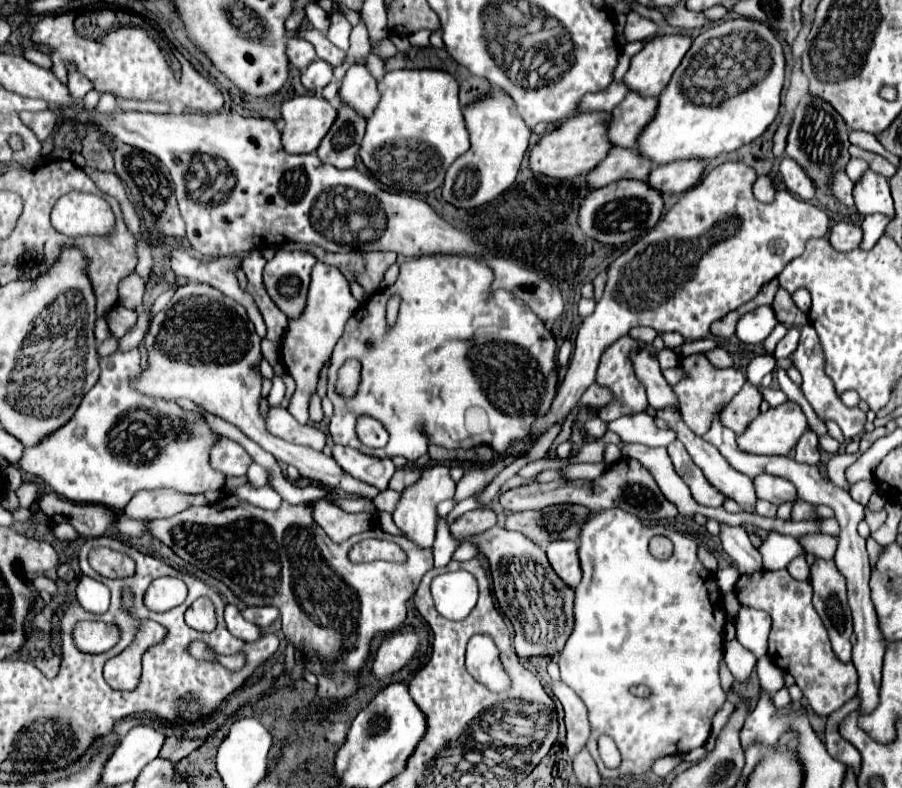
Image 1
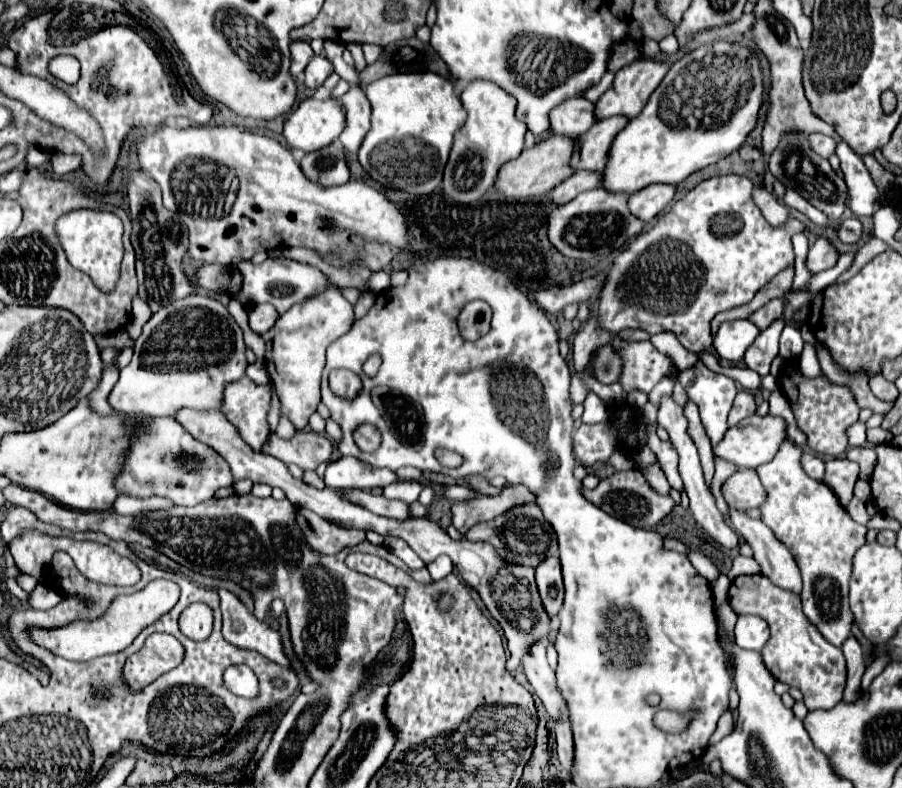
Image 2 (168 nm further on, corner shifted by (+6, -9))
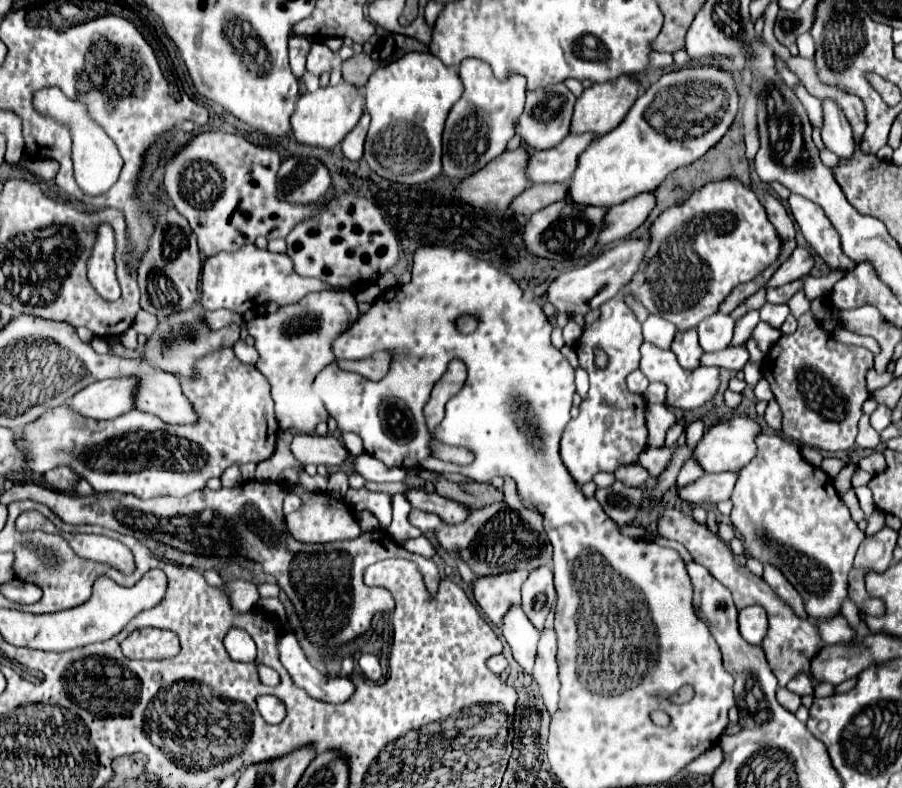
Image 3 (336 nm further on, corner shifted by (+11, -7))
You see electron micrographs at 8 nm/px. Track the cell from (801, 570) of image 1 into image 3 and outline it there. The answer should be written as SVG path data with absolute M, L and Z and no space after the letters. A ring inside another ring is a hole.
M764 566L764 576L762 576L762 578L770 584L770 588L772 588L800 618L806 618L804 602L800 600L800 594L796 592L796 588L792 588L792 584L788 584L786 576L784 576L780 570L776 570L776 568L772 568L772 566Z

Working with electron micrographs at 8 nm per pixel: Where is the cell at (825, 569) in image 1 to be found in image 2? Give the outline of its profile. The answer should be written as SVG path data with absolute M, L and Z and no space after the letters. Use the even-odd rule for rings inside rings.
M785 440L779 446L777 456L757 468L757 476L767 492L759 512L761 520L789 548L801 570L805 616L833 646L841 646L849 638L853 624L853 612L849 610L847 598L851 560L855 550L867 542L867 528L851 520L849 512L839 504L827 484L805 474L801 468L801 454L803 450L795 442Z

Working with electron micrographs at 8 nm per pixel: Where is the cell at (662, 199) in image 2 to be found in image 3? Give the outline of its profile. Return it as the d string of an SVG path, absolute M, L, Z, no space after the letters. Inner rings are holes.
M644 192L644 196L634 196L624 204L616 204L616 208L610 208L606 216L606 226L600 232L598 244L606 246L630 236L636 228L640 228L646 222L652 208L654 208L654 200L652 200L652 194L648 192Z

